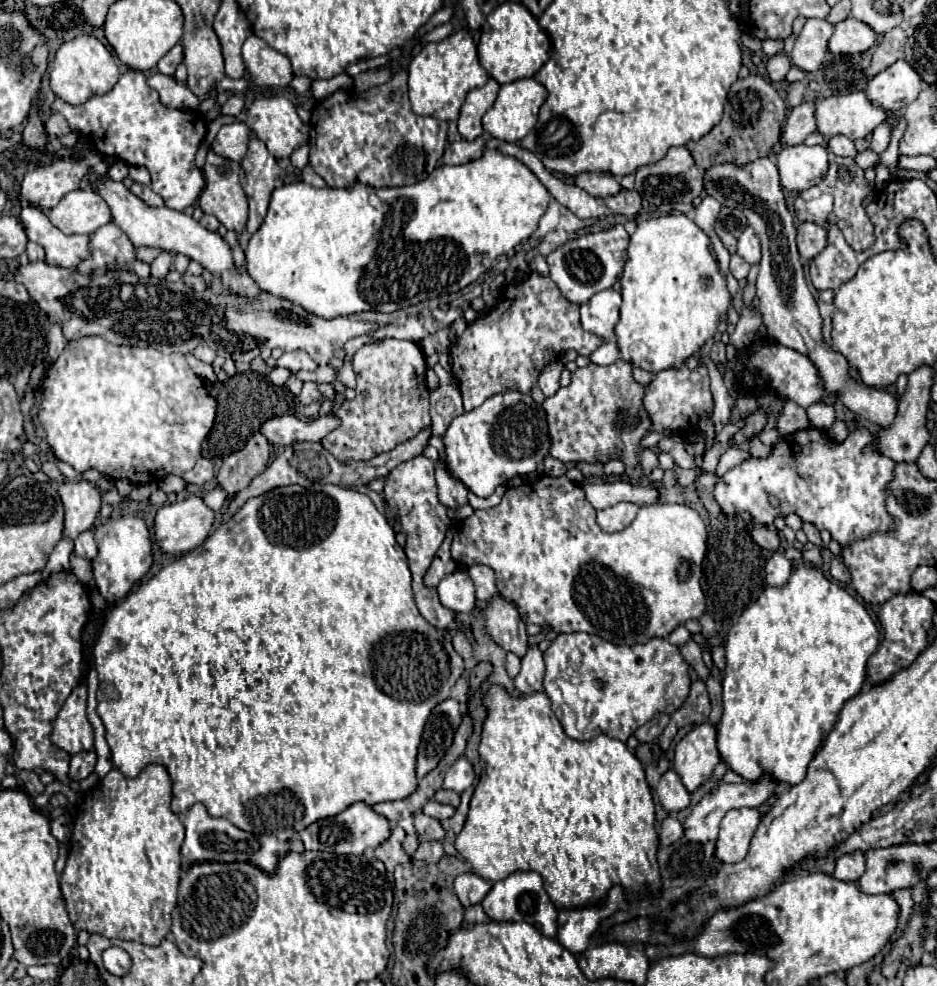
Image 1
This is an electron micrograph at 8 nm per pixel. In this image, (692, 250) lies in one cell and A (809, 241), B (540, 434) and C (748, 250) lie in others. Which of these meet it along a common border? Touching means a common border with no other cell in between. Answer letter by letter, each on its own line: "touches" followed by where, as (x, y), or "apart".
A: apart
B: apart
C: apart

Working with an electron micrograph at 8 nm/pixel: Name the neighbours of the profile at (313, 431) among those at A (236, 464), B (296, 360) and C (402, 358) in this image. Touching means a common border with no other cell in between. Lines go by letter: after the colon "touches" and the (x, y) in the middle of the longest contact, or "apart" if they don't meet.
A: touches (266, 439)
B: apart
C: touches (335, 427)

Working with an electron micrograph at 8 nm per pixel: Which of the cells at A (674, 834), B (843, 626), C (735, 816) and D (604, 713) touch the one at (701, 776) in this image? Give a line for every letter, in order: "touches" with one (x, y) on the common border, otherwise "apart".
A: apart
B: touches (716, 743)
C: apart
D: apart

